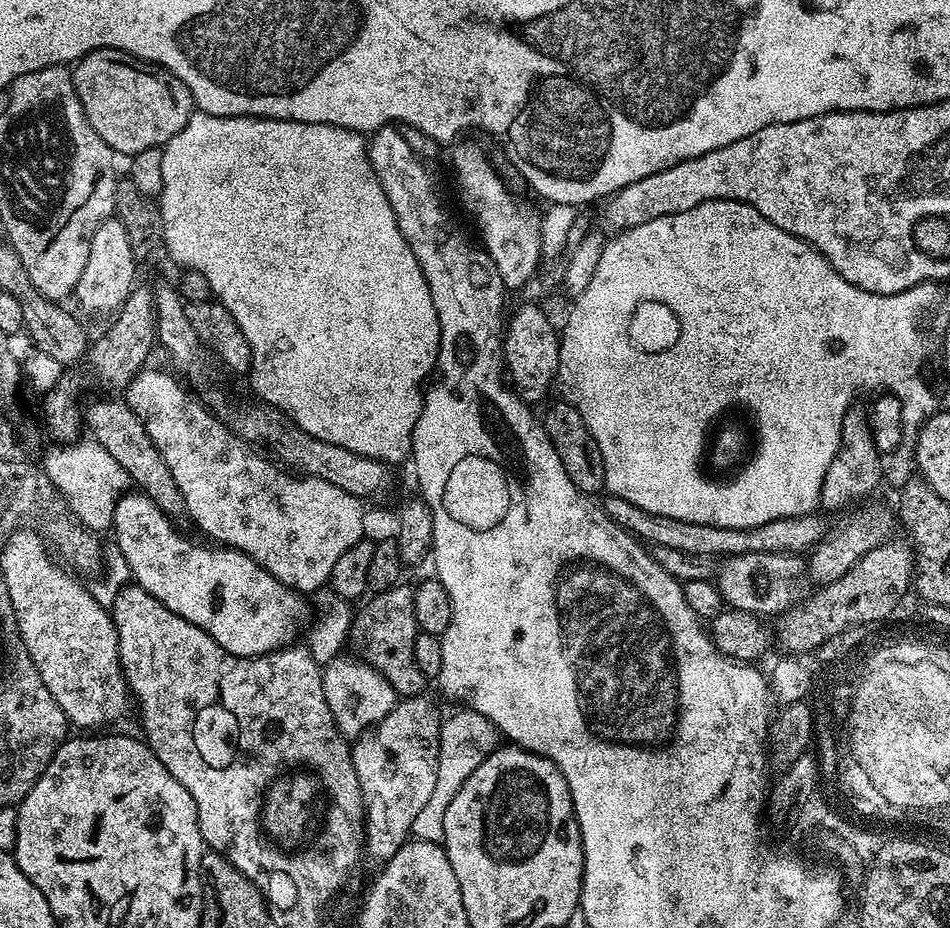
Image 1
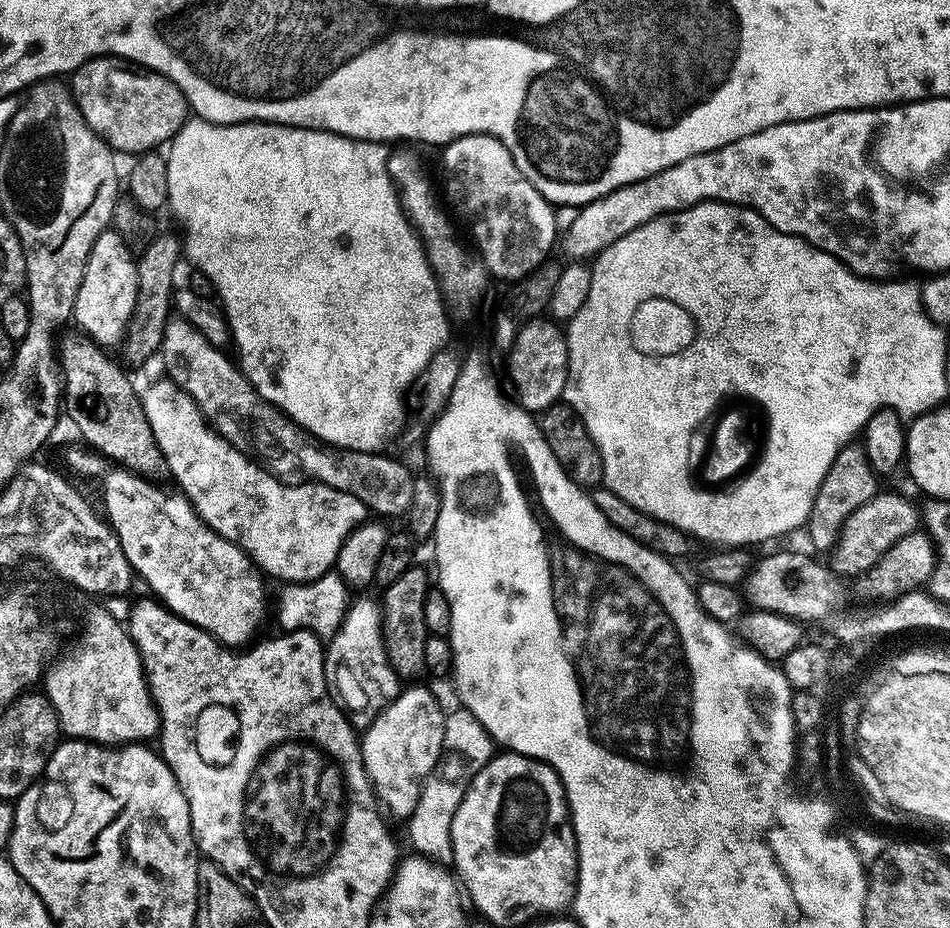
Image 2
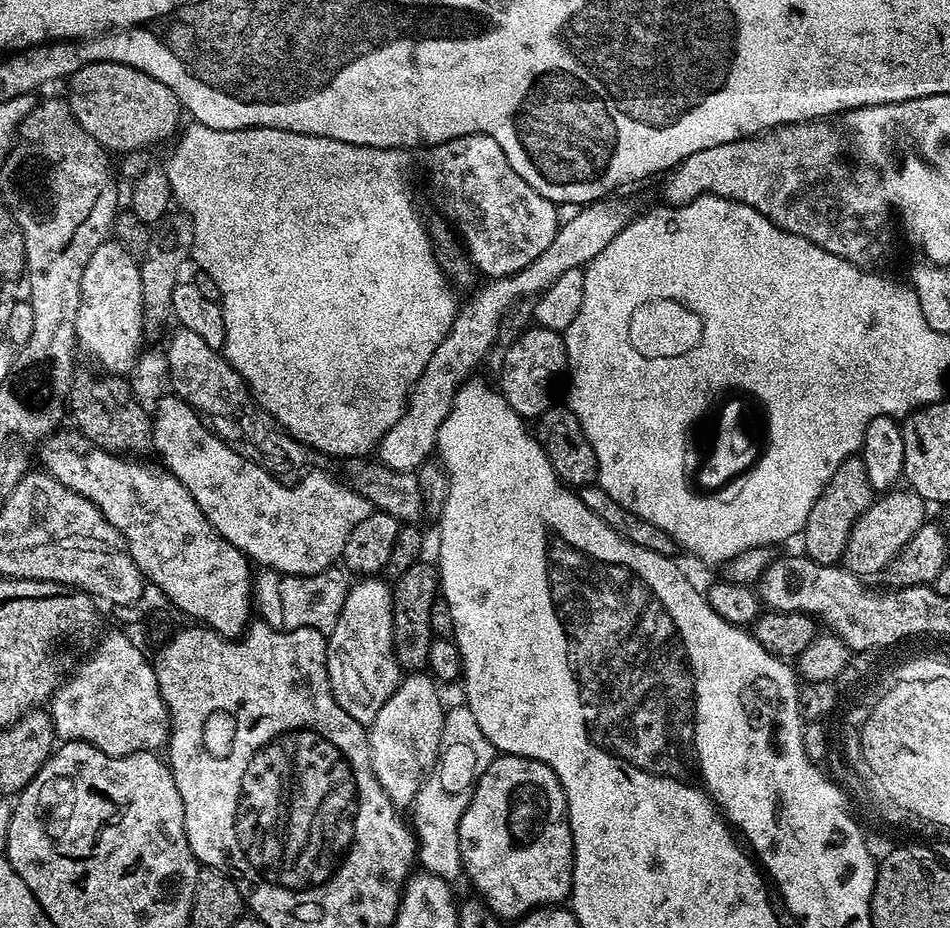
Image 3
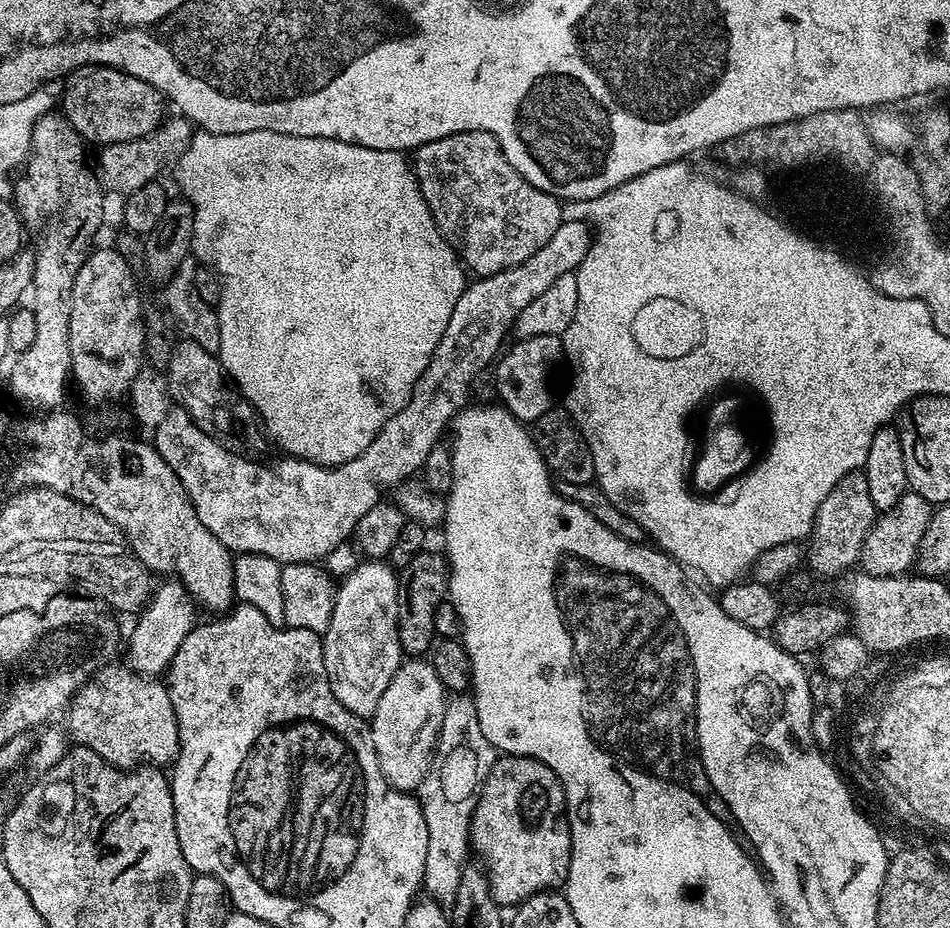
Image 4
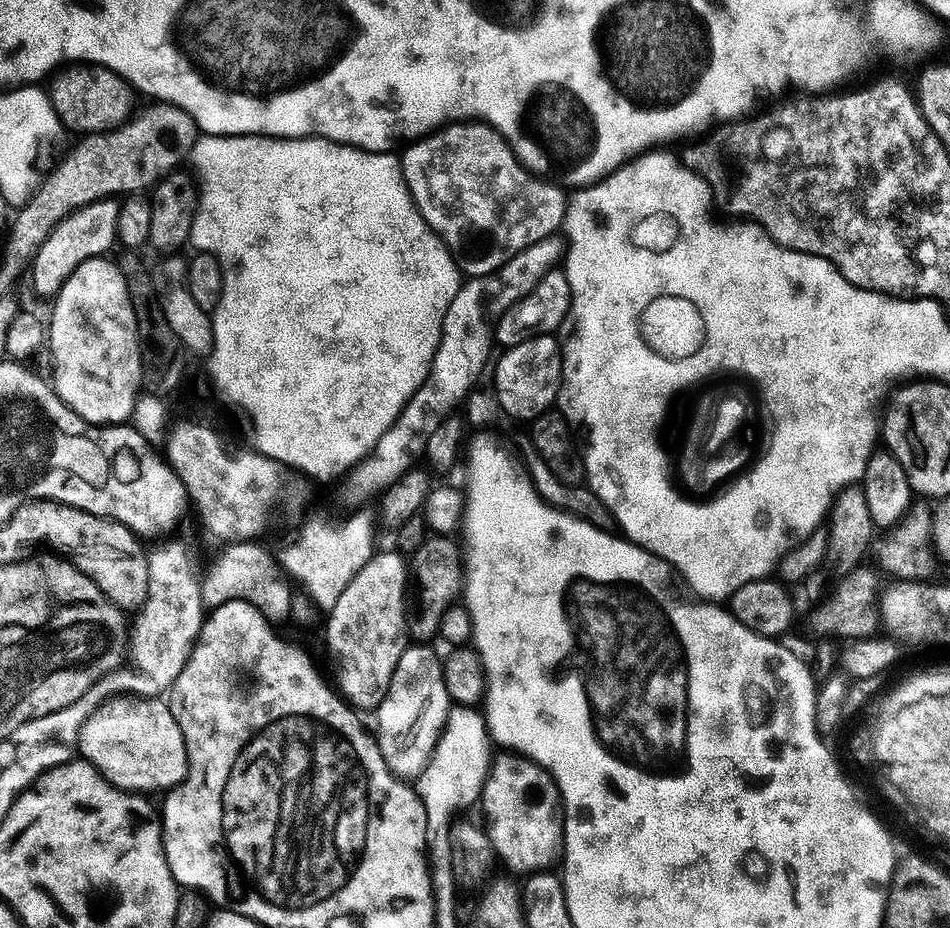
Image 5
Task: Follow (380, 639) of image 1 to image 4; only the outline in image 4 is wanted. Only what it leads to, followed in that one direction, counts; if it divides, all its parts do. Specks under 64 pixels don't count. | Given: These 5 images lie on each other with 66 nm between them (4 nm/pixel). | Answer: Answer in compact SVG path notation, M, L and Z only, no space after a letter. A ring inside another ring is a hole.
M431 550L418 553L414 562L410 562L399 573L400 589L400 621L398 622L398 638L400 650L405 657L420 658L433 647L436 631L434 630L434 610L445 599L448 591L448 561ZM425 651L425 652L424 652Z

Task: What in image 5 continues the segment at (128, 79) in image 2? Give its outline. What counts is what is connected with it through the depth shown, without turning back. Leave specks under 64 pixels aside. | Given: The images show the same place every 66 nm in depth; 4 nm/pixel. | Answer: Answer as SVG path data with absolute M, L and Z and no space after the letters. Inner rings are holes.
M76 62L57 71L51 80L50 95L56 111L56 119L63 127L65 124L66 127L73 128L78 132L77 134L109 132L124 124L133 115L132 85L100 64Z

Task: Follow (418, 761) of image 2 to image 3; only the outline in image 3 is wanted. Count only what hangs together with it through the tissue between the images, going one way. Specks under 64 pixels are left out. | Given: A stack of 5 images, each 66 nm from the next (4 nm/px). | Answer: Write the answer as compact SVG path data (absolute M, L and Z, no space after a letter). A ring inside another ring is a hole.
M408 674L401 679L400 687L397 688L390 699L382 706L382 710L378 710L376 717L372 719L370 727L367 729L368 745L372 751L372 769L378 778L378 782L382 786L382 790L390 798L390 802L396 805L397 809L404 810L404 807L415 805L416 795L418 790L429 779L430 773L435 769L440 758L440 739L442 738L442 730L444 729L444 713L446 711L445 705L440 705L440 696L436 693L438 687L437 681L428 674Z

